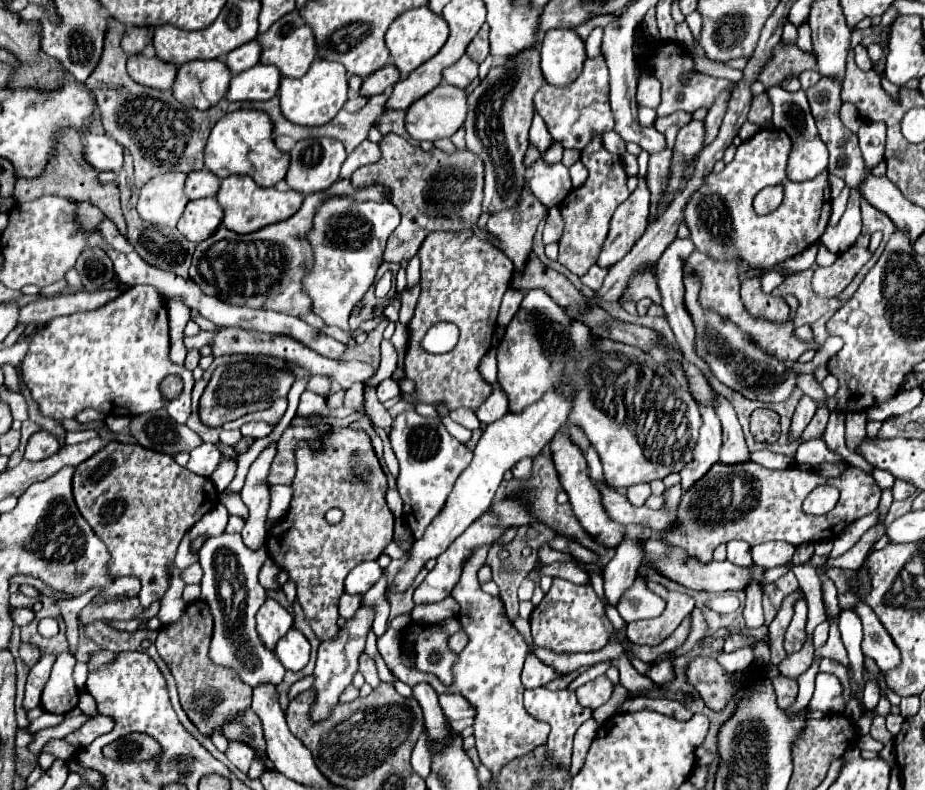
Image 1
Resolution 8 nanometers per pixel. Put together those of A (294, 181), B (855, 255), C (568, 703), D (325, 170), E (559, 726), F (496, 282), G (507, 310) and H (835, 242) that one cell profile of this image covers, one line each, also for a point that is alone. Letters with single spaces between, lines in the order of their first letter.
A D
B
C E
F
G
H

